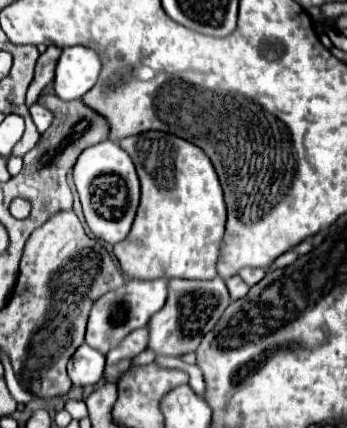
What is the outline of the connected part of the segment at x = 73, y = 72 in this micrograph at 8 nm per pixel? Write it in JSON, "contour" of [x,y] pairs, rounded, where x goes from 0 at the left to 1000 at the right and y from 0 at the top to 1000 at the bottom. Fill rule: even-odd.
{"contour":[[[213,105],[184,110],[161,152],[156,213],[184,236],[231,231],[277,194],[288,171],[288,133],[277,119]]]}

